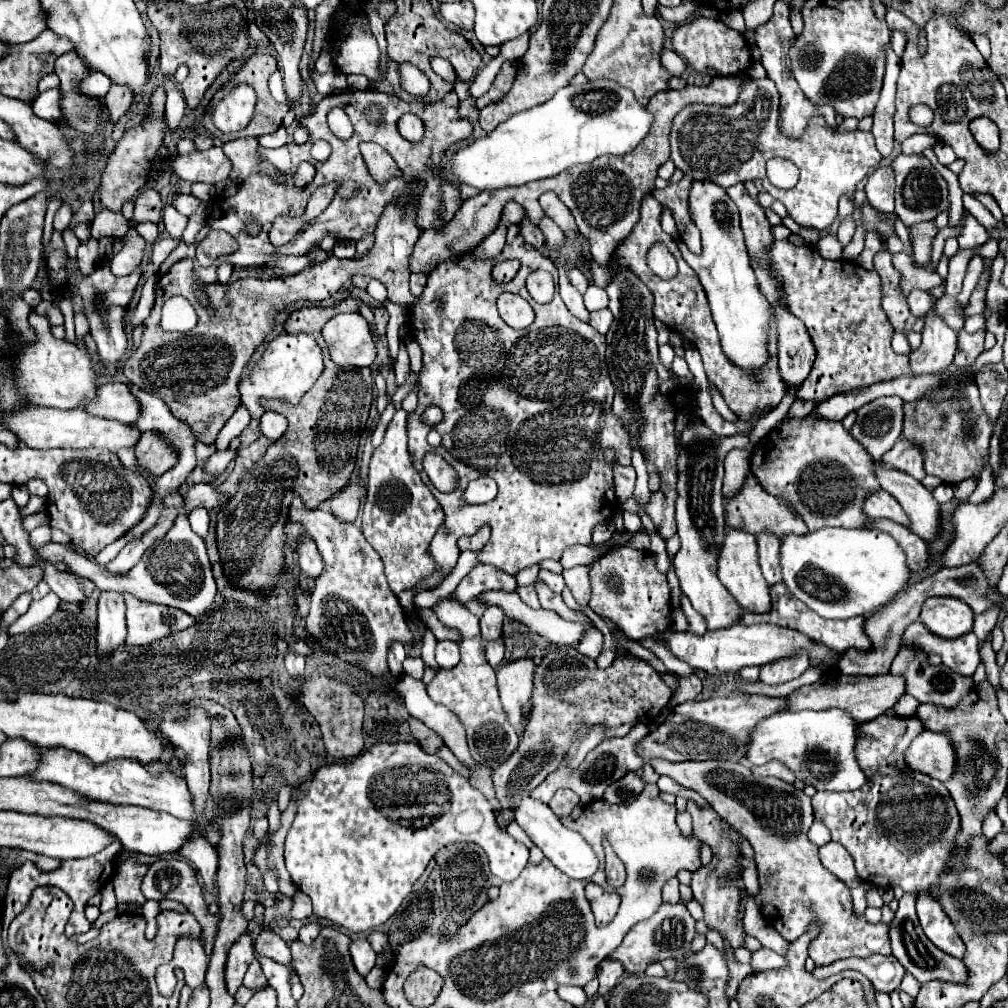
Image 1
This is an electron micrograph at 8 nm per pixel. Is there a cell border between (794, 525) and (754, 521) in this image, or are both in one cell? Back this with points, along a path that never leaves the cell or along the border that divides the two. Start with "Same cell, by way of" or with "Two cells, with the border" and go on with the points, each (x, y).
Same cell, by way of (773, 527)

